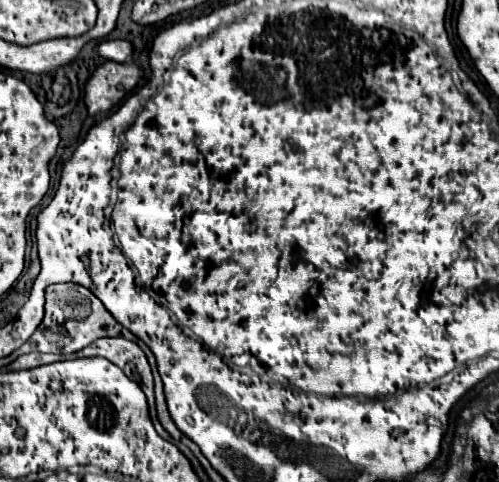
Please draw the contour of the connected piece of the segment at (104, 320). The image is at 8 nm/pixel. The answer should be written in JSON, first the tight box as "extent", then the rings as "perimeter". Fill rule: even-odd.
{"extent":[28,284,122,354],"perimeter":[[[52,284],[46,288],[46,306],[44,320],[28,340],[32,350],[48,352],[48,354],[76,354],[84,346],[92,344],[104,336],[120,336],[122,326],[112,318],[112,314],[104,308],[104,304],[84,286],[80,284]]]}

